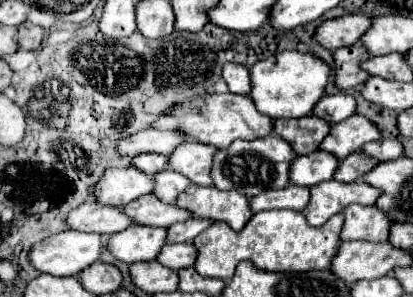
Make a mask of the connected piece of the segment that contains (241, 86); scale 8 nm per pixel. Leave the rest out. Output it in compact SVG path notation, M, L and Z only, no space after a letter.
M226 63L222 67L222 77L224 77L230 93L246 95L250 91L250 79L248 79L248 73L246 73L246 67L244 65Z

